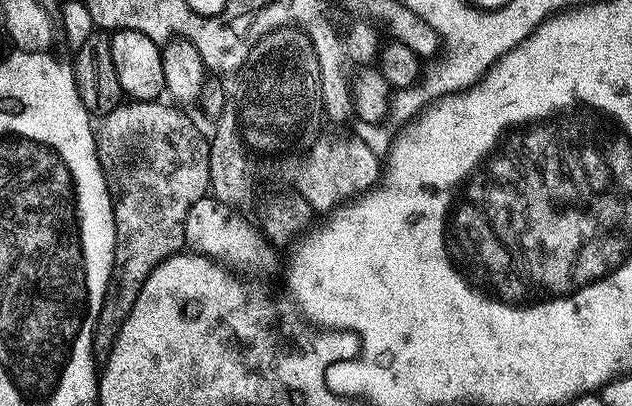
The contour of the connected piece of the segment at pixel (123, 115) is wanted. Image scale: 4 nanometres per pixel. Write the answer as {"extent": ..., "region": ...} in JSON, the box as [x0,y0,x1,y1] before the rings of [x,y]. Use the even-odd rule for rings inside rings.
{"extent":[94,100,210,359],"region":[[[131,100],[129,103],[117,105],[111,113],[101,117],[96,125],[94,145],[98,148],[98,161],[106,176],[106,186],[110,188],[110,198],[114,200],[116,243],[112,281],[116,289],[118,285],[118,297],[106,296],[94,328],[94,355],[98,359],[104,359],[110,354],[128,311],[132,311],[132,303],[136,303],[136,295],[140,295],[140,287],[144,287],[144,279],[148,279],[148,275],[152,275],[152,271],[164,259],[183,252],[186,245],[185,219],[188,211],[198,202],[196,195],[200,195],[202,187],[210,187],[209,171],[204,171],[209,167],[200,163],[202,159],[209,159],[209,144],[168,145],[170,141],[166,139],[166,111],[168,103],[161,100]],[[188,167],[194,167],[194,185],[188,185],[192,173]]]}

